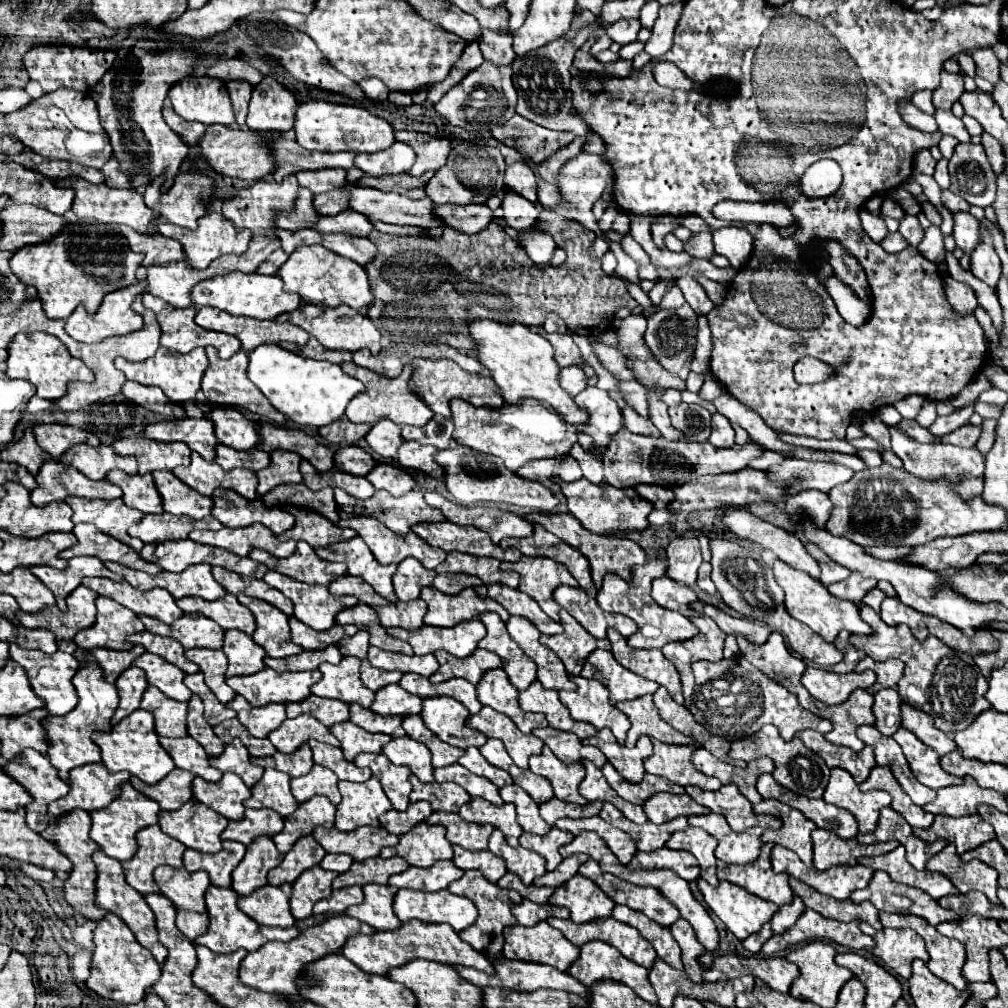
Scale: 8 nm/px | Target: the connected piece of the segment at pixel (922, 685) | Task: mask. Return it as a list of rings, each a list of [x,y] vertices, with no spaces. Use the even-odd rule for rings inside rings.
[[[865,603],[859,605],[863,619],[873,627],[871,635],[851,635],[849,643],[861,649],[871,659],[901,659],[905,663],[905,675],[897,685],[899,695],[905,703],[915,709],[925,711],[933,717],[935,727],[943,733],[955,733],[973,723],[977,715],[985,709],[991,709],[989,701],[985,701],[987,679],[981,675],[971,655],[953,651],[937,637],[927,637],[925,641],[917,641],[907,625],[889,627],[877,617],[877,613]]]

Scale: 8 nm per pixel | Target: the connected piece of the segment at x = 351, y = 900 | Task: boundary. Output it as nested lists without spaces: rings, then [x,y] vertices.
[[[359,885],[337,889],[337,891],[333,891],[333,895],[329,899],[323,899],[323,901],[315,903],[315,913],[339,915],[339,913],[345,913],[347,907],[359,905],[361,901],[363,901],[363,891],[361,891]]]

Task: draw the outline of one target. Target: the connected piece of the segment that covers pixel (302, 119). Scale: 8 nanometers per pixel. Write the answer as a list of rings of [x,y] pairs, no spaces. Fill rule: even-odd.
[[[305,101],[299,103],[295,111],[295,135],[297,143],[309,151],[351,151],[351,153],[375,153],[379,149],[387,149],[393,145],[393,127],[381,119],[371,115],[363,107],[355,105],[337,105],[327,101]]]

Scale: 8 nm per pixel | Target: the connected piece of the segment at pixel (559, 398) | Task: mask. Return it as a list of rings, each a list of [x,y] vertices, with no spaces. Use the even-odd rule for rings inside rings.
[[[475,319],[469,323],[469,335],[477,345],[477,359],[491,373],[497,383],[497,393],[507,401],[515,403],[521,397],[533,397],[553,407],[569,423],[585,423],[587,413],[579,409],[573,399],[559,385],[559,365],[553,359],[551,343],[537,331],[531,331],[523,323],[501,323],[491,319]]]

